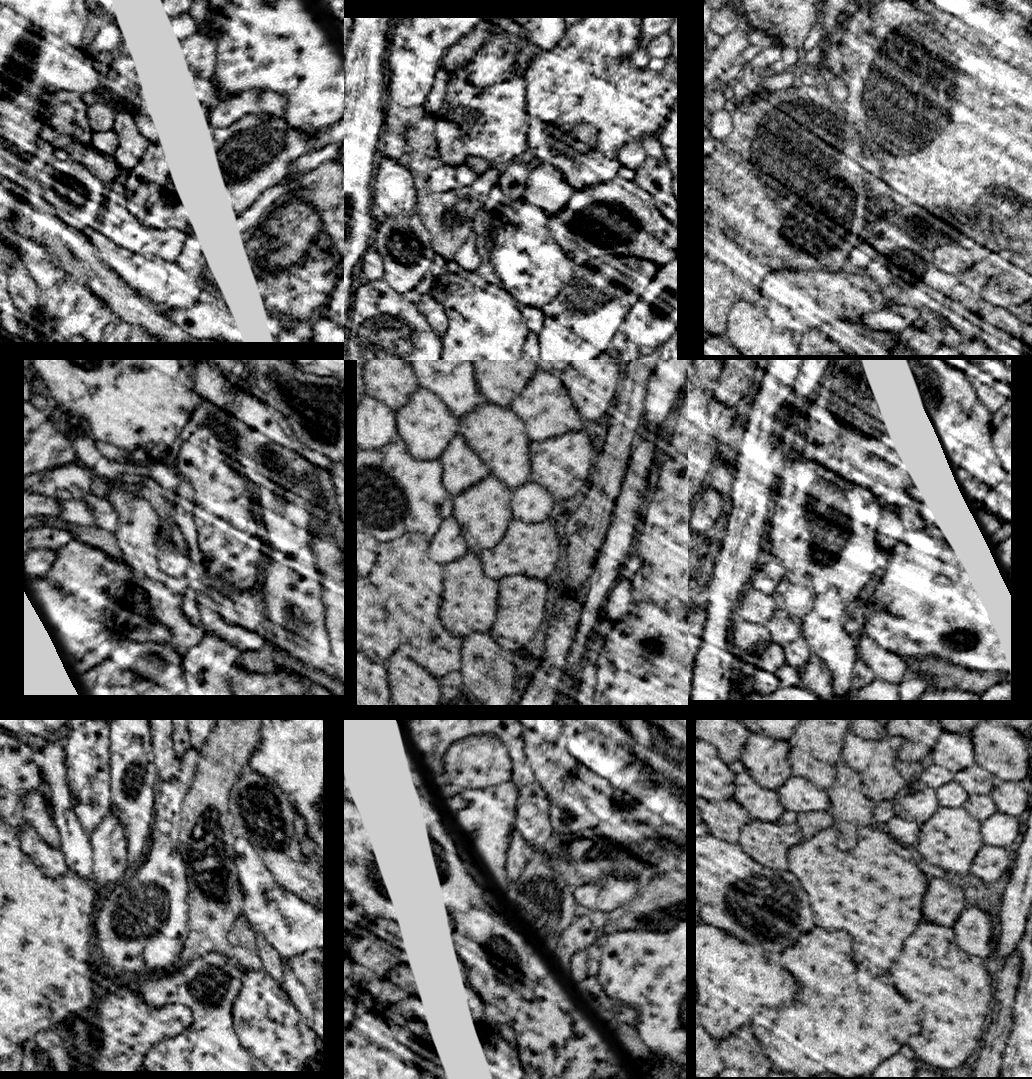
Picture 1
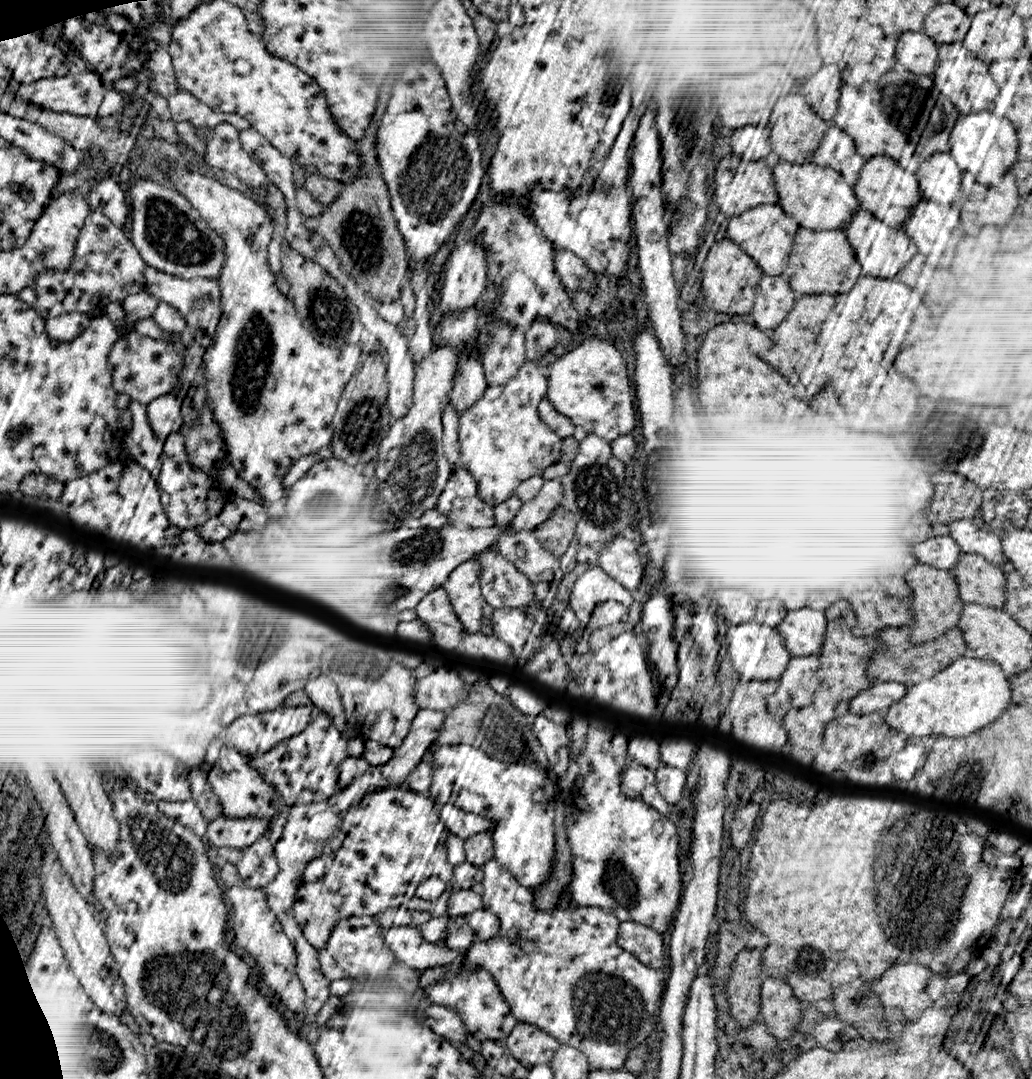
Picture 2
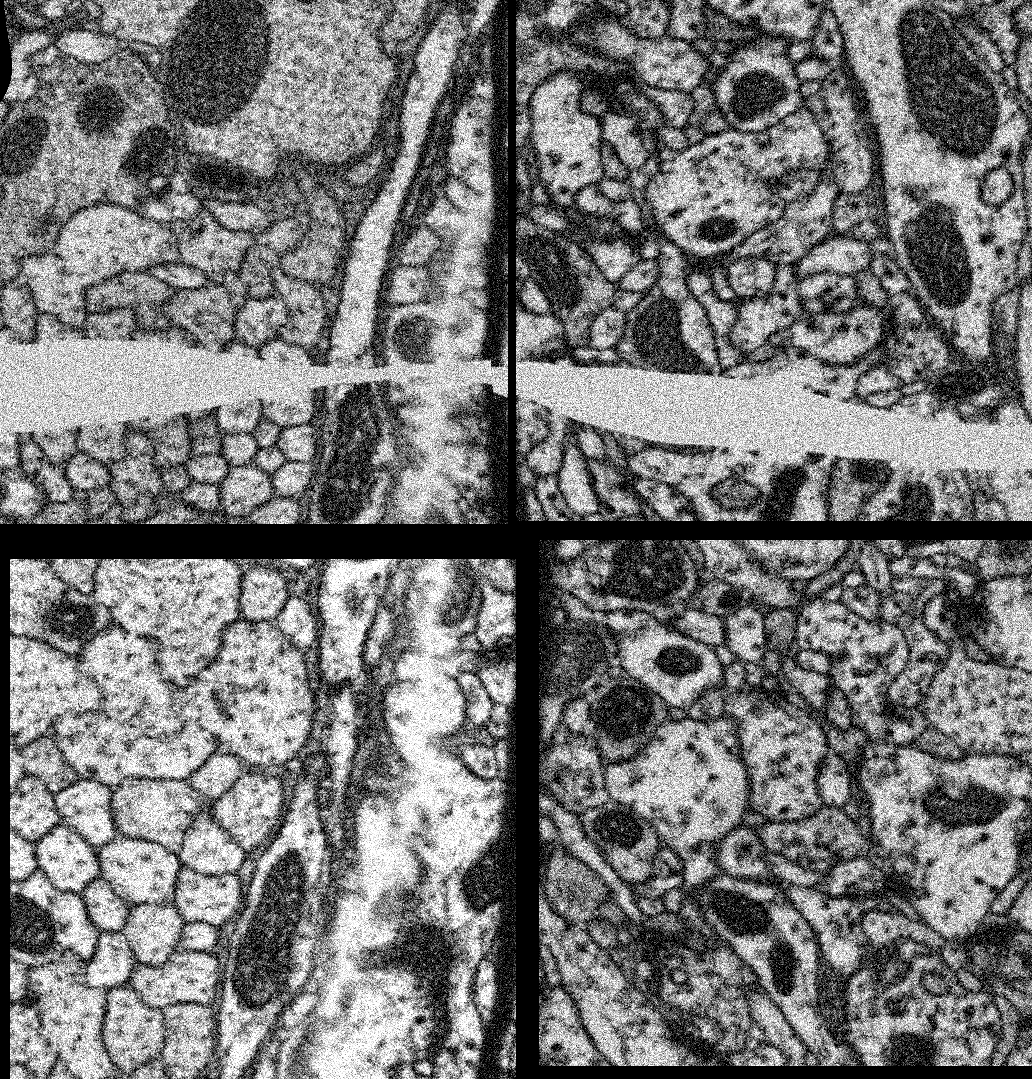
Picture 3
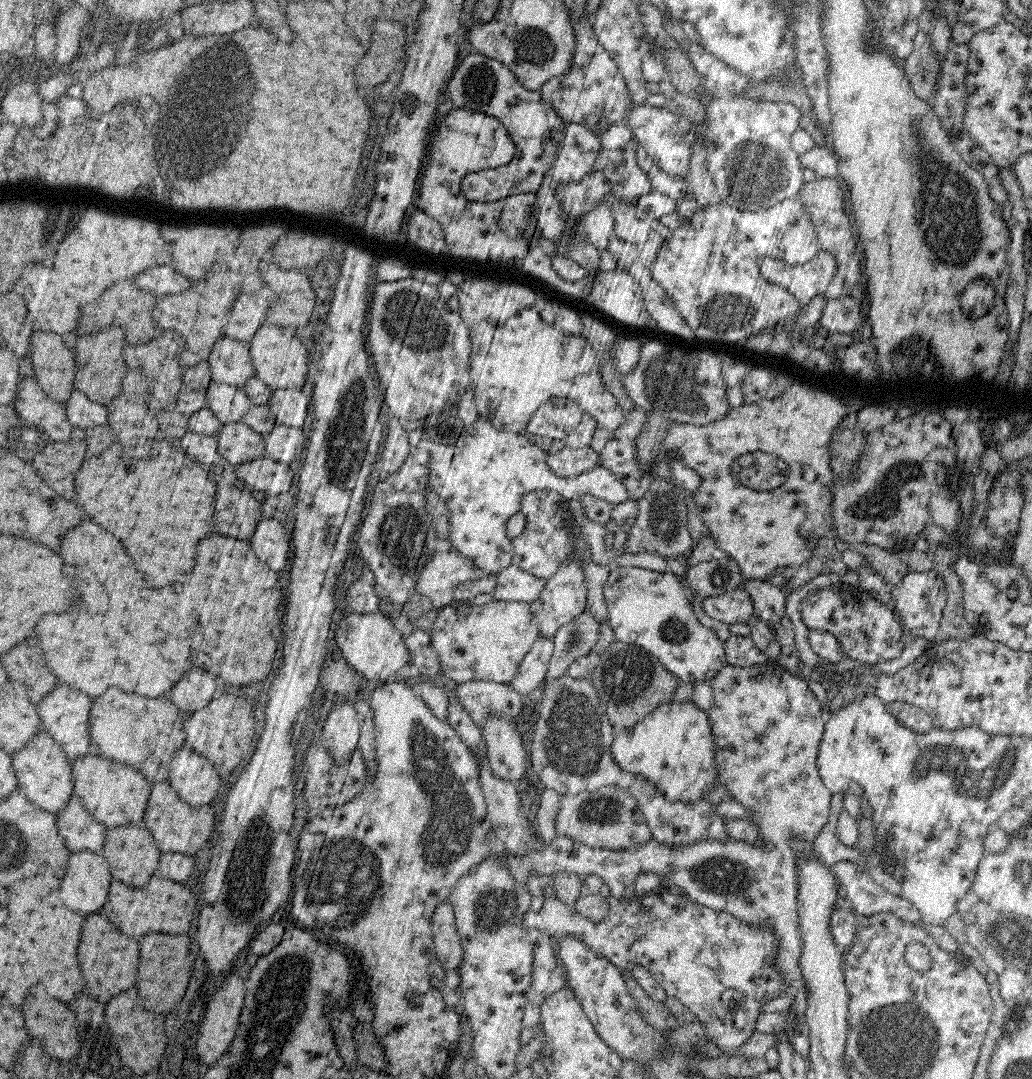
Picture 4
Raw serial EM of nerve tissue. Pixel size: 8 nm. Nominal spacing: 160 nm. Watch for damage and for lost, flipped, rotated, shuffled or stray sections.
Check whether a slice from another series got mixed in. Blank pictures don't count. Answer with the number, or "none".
none

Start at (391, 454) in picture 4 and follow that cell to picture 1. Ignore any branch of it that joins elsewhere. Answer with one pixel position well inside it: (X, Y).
(394, 188)

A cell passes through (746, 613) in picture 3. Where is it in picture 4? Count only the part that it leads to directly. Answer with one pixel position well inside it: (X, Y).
(761, 531)

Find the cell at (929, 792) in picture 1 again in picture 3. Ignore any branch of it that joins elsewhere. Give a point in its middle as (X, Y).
(211, 468)

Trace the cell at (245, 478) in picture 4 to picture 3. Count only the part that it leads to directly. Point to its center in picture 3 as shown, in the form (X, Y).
(281, 515)

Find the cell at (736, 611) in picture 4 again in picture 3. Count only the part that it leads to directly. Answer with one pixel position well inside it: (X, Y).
(709, 629)

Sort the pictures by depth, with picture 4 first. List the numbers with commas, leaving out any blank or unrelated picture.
4, 3, 2, 1

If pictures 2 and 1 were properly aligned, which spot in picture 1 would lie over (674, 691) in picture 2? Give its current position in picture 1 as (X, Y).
(353, 42)

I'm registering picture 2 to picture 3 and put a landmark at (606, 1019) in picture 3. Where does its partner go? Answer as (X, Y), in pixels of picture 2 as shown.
(313, 110)

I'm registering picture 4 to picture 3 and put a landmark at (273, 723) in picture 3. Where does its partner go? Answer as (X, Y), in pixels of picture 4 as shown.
(254, 645)

